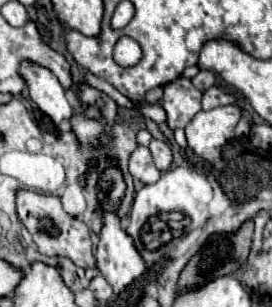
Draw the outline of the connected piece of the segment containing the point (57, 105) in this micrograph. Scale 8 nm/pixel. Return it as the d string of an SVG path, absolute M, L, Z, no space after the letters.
M31 62L21 64L21 74L27 82L27 90L31 100L47 114L53 122L63 122L73 116L73 108L65 96L65 88L43 66L35 66Z

